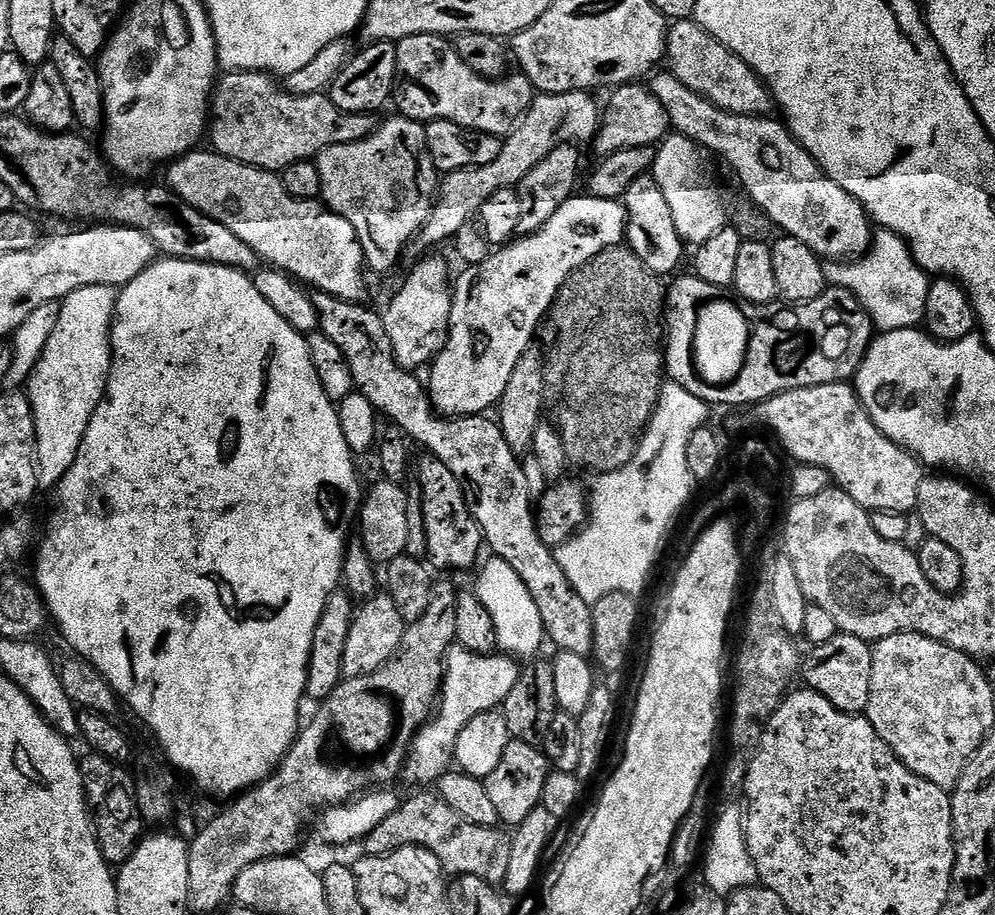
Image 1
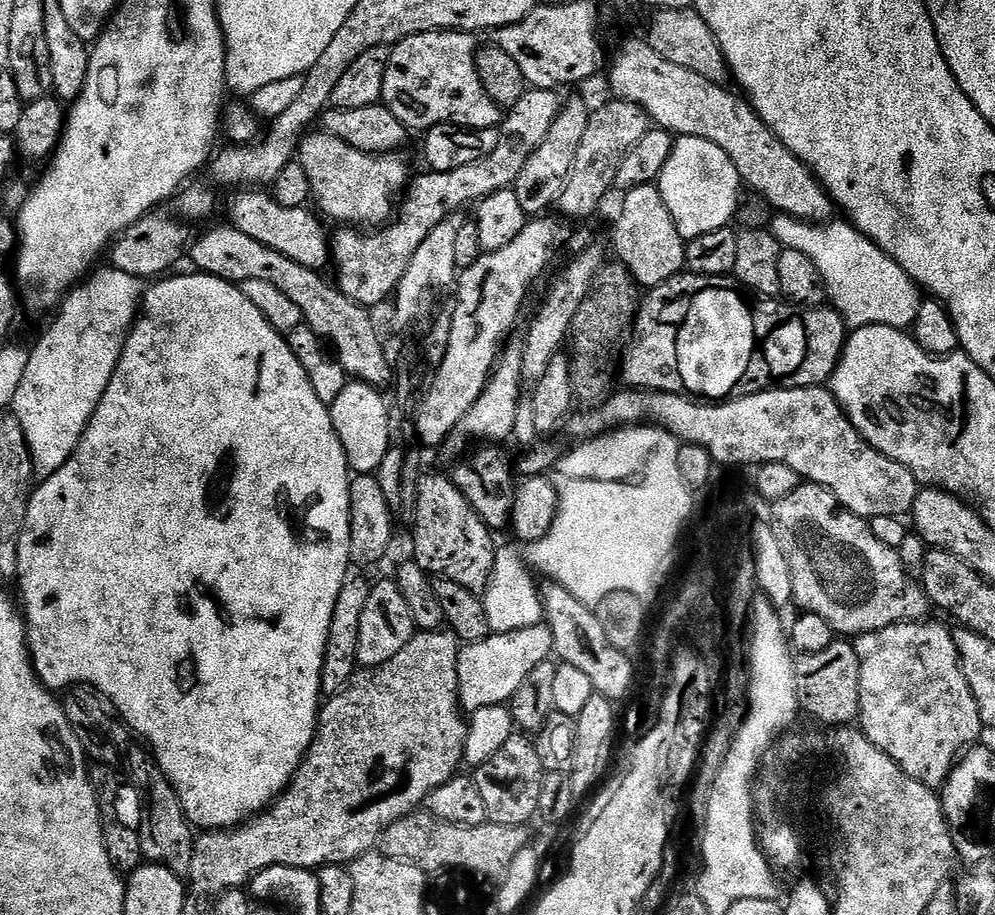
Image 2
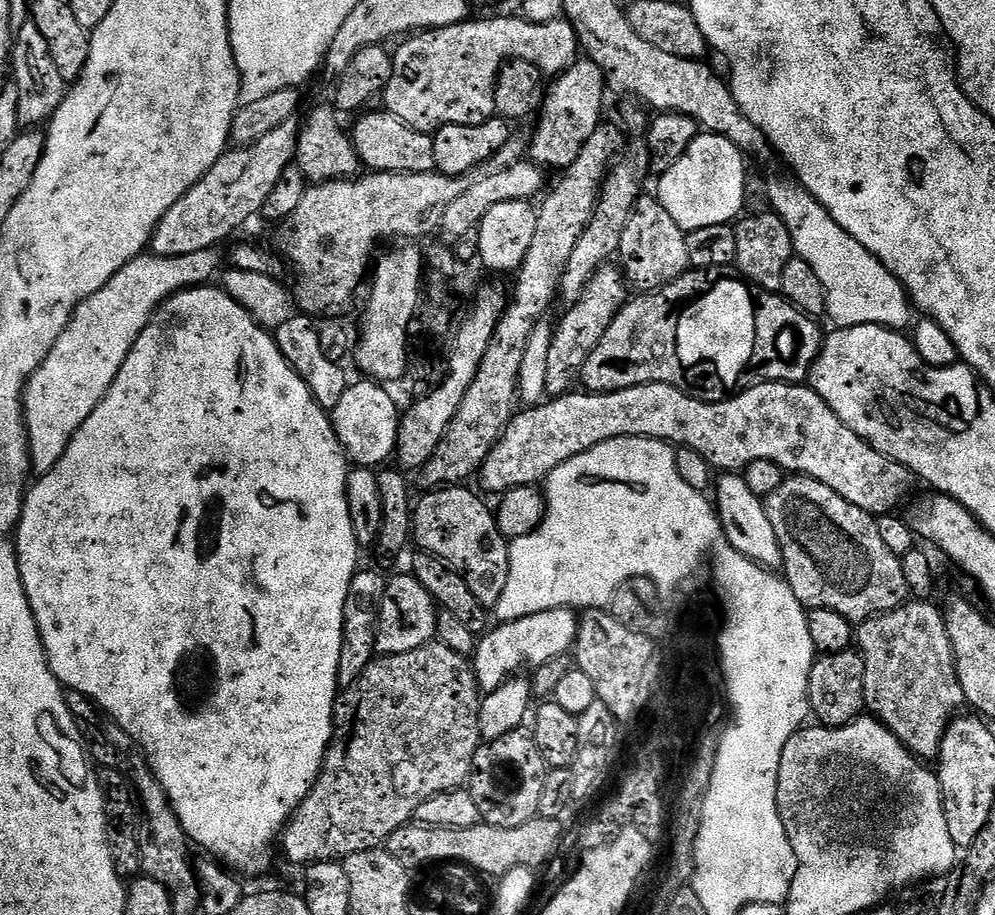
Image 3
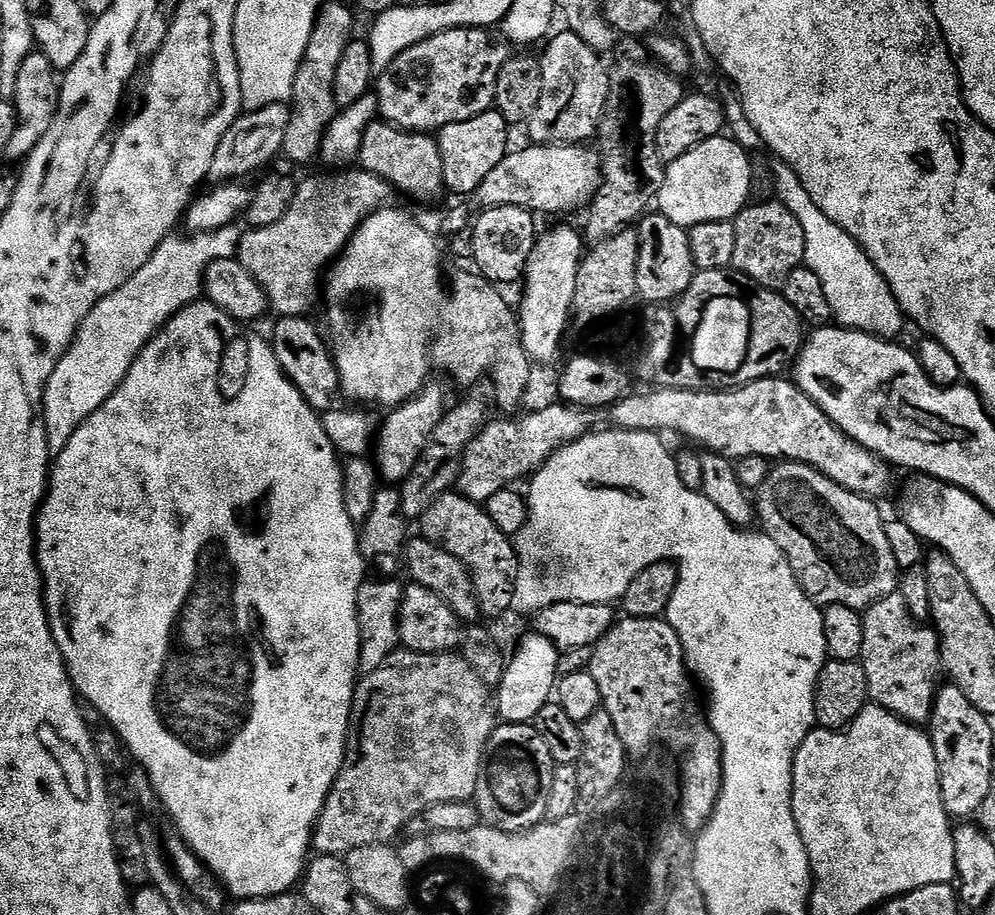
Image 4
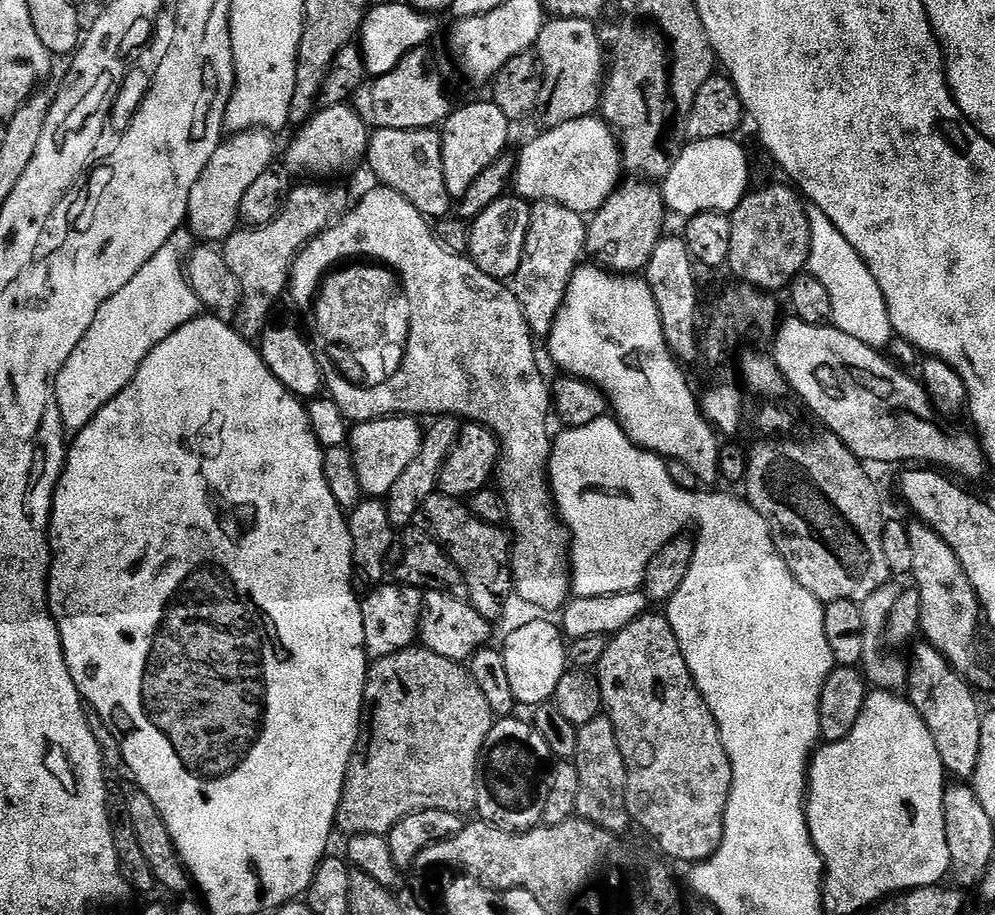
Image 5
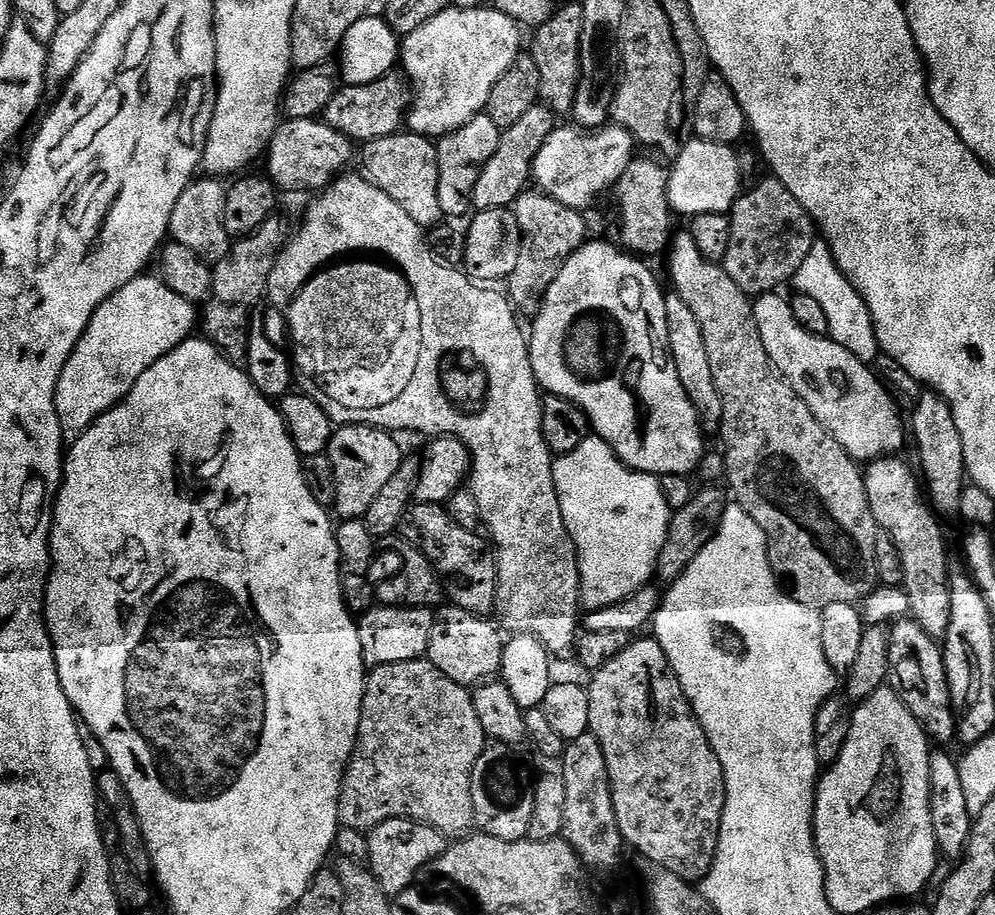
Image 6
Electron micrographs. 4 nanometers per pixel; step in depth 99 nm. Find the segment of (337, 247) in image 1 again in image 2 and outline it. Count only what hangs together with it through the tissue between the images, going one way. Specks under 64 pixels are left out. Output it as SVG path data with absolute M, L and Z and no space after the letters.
M236 190L231 196L227 219L233 228L242 230L242 234L250 234L250 238L258 238L258 242L278 250L278 254L286 254L286 258L294 258L294 262L302 262L302 266L317 270L324 270L327 264L329 267L330 232L328 236L327 230L320 225L321 217L315 211L308 212L307 207L282 206L264 190Z

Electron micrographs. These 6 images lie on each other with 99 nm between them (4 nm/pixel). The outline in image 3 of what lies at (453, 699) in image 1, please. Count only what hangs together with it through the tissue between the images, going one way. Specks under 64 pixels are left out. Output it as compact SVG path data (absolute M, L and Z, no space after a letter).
M555 608L554 610L542 610L538 614L530 614L526 618L506 620L495 625L491 630L485 631L479 637L476 645L476 655L471 657L472 669L476 671L476 681L480 684L481 693L489 694L498 690L500 686L515 677L523 664L539 666L550 662L559 656L569 655L576 643L576 635L580 629L580 616L571 608Z

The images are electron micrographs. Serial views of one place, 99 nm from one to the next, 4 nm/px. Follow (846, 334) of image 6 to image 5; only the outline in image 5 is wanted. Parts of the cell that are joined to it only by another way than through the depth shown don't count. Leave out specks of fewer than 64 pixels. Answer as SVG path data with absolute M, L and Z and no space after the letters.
M819 214L809 215L810 222L810 254L807 271L811 279L817 280L826 297L827 307L832 308L831 323L842 334L850 334L858 342L866 342L866 346L877 350L887 349L887 344L894 340L890 310L886 310L886 298L882 290L878 290L878 282L874 282L874 274L864 265L854 246L838 234L838 226Z

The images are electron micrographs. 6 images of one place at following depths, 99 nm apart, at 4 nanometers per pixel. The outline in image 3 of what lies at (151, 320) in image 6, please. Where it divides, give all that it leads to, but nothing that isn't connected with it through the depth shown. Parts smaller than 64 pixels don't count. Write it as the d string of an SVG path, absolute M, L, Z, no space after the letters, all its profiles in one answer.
M216 248L198 250L198 254L186 254L185 256L153 256L141 254L132 259L98 294L90 294L86 302L74 310L66 330L62 330L62 338L54 342L54 350L46 354L46 362L34 370L34 374L24 385L24 424L28 428L28 453L32 458L32 472L43 474L54 470L58 466L58 458L66 454L66 446L74 438L74 434L94 414L98 402L106 398L110 386L118 378L118 370L122 370L122 362L130 354L134 342L146 330L146 326L152 320L152 315L164 301L169 300L176 292L183 292L186 288L199 288L207 285L208 280L216 271L219 273L220 256Z

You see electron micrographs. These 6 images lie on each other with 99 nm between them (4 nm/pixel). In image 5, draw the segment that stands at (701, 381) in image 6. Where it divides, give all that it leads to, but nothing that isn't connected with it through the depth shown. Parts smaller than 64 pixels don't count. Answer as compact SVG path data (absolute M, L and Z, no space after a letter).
M665 235L654 249L646 269L646 279L658 302L658 314L662 318L664 337L668 349L677 361L692 360L702 348L701 337L696 337L696 315L700 312L700 288L696 285L697 265L692 259L683 235Z

